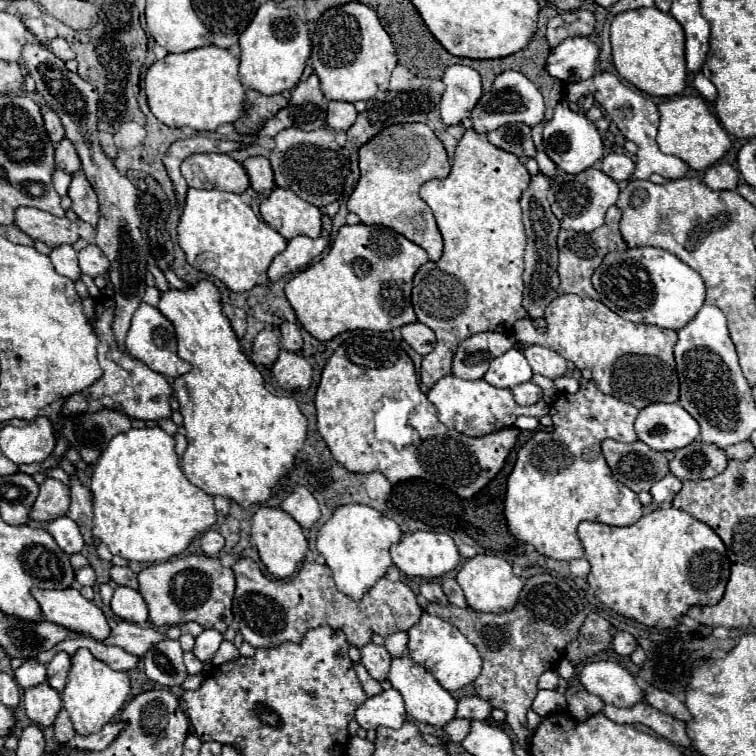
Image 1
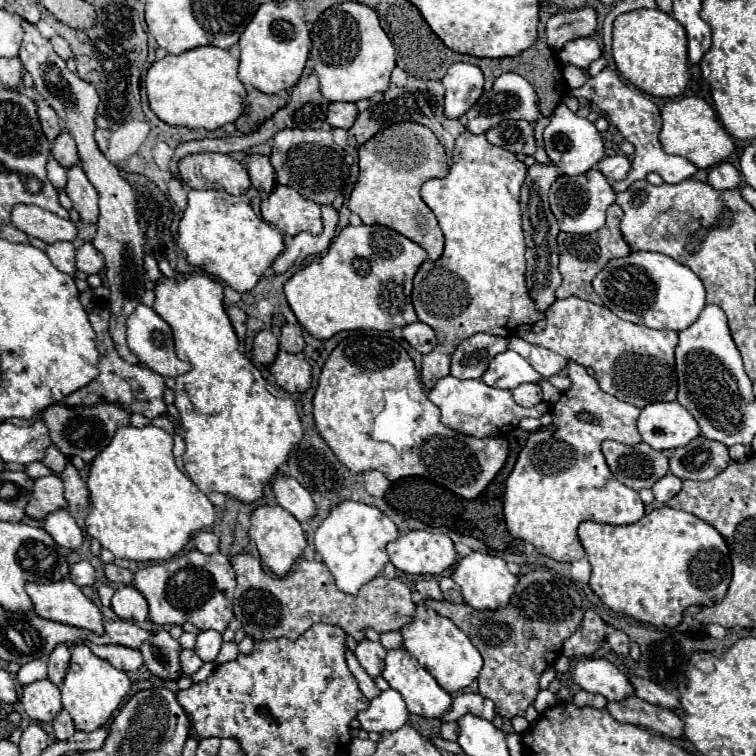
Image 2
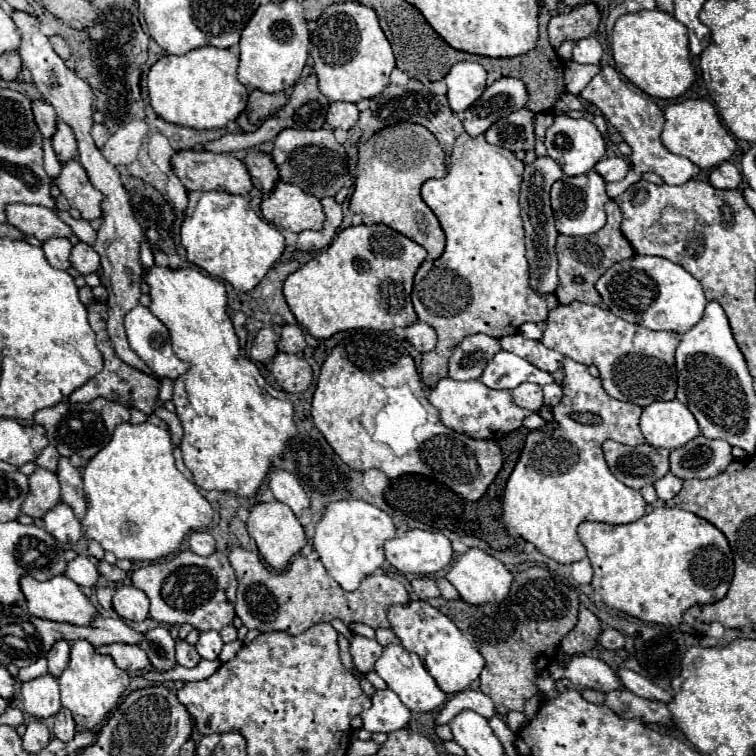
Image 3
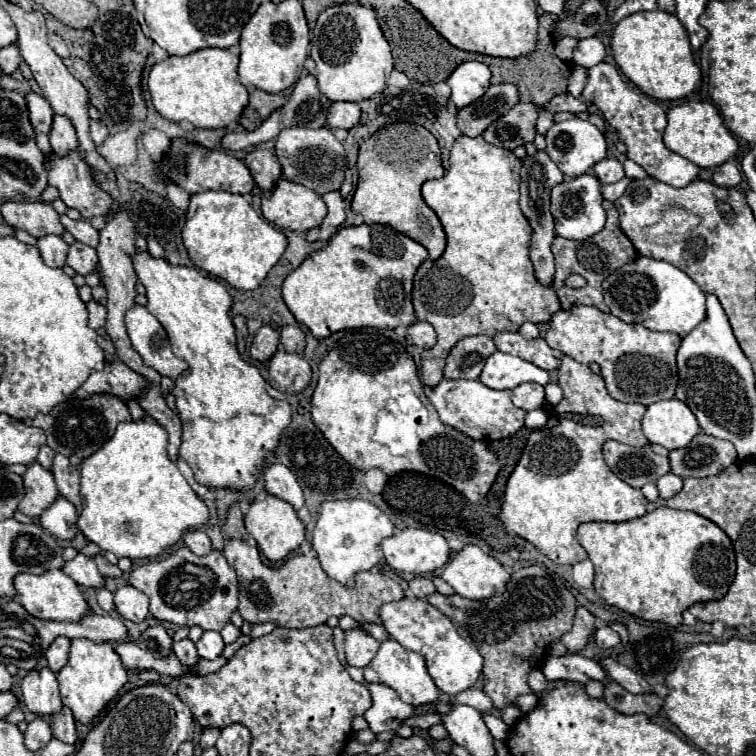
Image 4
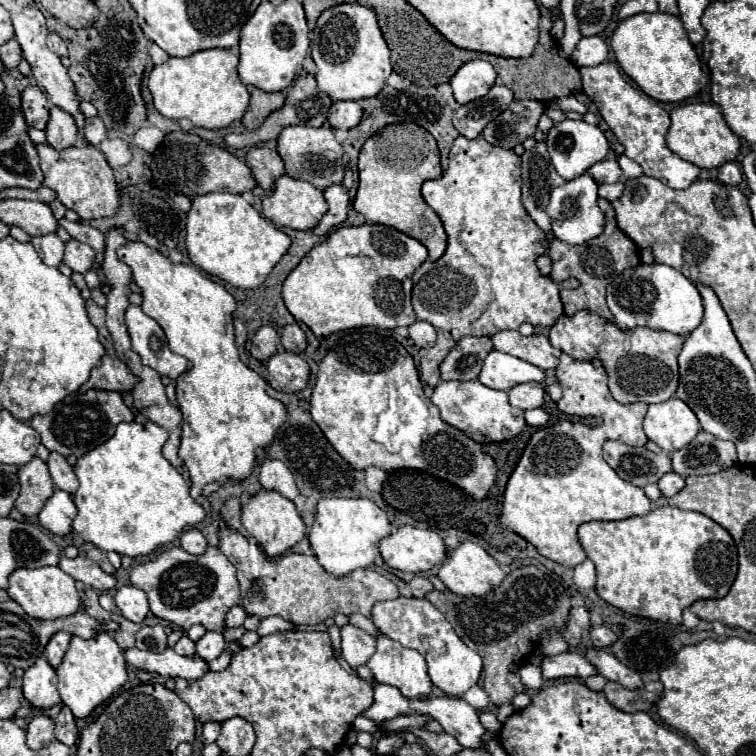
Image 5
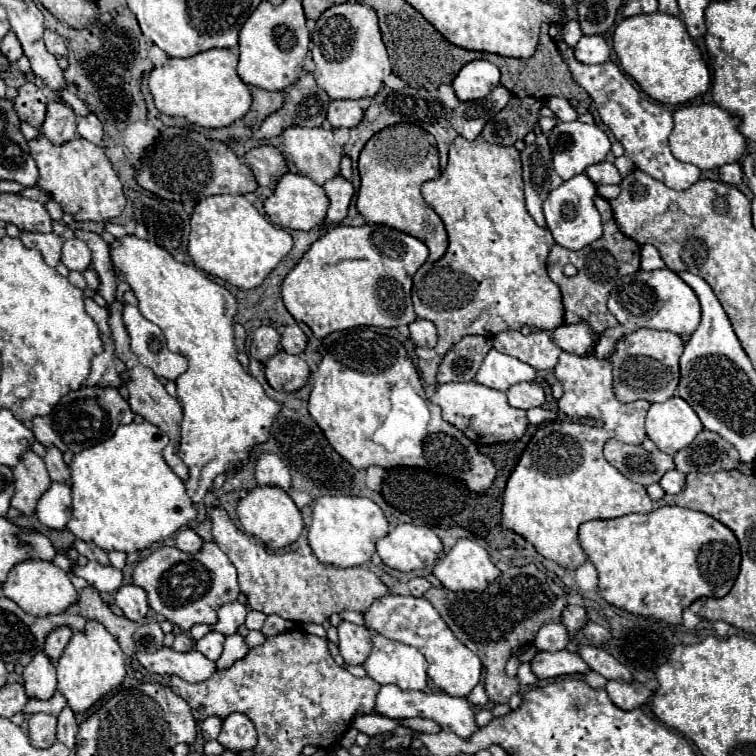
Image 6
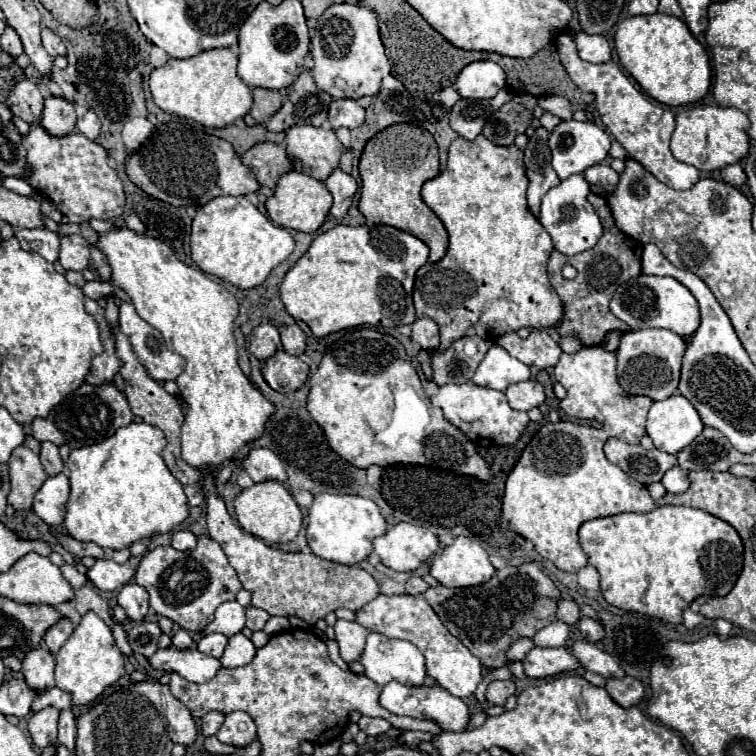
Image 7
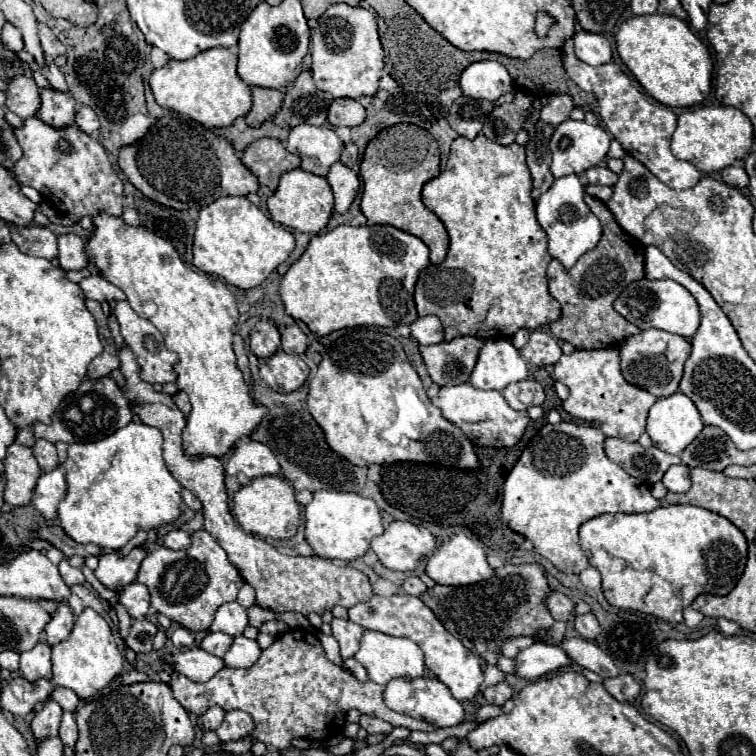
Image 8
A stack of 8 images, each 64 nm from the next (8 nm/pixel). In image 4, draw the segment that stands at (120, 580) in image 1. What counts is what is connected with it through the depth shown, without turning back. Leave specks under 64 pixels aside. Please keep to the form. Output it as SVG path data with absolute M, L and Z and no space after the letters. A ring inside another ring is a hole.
M102 552L94 556L94 562L100 566L100 572L102 572L106 578L112 578L112 576L122 576L122 570L120 570L118 566L112 566L112 564L104 558L104 554L102 554Z

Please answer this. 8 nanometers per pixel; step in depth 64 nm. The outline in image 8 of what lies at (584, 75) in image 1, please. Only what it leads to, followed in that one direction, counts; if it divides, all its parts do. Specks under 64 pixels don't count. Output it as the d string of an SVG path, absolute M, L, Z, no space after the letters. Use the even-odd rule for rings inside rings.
M578 32L574 36L574 52L578 60L590 64L590 66L600 66L612 60L612 46L602 34L592 34L592 32Z

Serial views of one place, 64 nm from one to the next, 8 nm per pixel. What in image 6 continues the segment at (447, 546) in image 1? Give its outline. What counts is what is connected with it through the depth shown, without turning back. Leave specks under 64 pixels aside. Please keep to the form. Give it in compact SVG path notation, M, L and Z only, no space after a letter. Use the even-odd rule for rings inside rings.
M398 524L376 542L376 552L386 566L400 572L412 572L434 566L442 554L442 542L426 526Z

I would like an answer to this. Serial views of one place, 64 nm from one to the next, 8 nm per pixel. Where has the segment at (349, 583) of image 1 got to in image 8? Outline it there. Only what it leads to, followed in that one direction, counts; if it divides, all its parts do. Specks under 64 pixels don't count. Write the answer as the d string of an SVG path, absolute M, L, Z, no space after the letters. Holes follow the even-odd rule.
M314 492L312 502L304 508L306 518L306 542L312 546L316 556L328 560L350 562L368 552L370 540L384 532L382 516L372 498L364 498L352 492Z

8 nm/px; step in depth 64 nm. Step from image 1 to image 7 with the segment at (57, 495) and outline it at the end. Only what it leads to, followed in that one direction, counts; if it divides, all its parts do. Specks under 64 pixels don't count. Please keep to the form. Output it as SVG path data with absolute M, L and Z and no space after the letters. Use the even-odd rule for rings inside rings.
M18 446L16 450L12 450L10 462L8 462L8 474L12 484L8 494L8 504L14 510L32 508L34 494L46 478L46 472L38 460L38 454L34 454L24 446Z

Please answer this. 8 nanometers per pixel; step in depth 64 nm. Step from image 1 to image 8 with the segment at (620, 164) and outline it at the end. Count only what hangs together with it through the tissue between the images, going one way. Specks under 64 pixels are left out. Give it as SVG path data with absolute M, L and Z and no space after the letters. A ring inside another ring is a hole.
M594 166L594 168L590 168L586 172L586 178L588 178L590 184L604 184L604 186L614 186L616 180L618 180L618 176L612 170L608 170L606 166Z

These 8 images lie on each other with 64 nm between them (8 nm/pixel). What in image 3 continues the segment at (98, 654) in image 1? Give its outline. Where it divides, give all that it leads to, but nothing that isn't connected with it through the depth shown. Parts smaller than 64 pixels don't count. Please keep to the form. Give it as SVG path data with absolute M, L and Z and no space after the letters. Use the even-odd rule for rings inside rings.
M108 644L108 646L100 646L96 650L102 654L110 654L114 658L116 666L120 666L126 672L146 670L152 666L152 662L148 660L148 654L138 644Z

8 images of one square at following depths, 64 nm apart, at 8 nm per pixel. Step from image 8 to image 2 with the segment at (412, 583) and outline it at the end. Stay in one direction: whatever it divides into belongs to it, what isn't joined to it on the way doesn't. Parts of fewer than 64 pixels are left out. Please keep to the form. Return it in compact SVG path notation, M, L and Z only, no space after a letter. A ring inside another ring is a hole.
M424 578L420 582L416 582L416 590L418 594L428 600L428 598L436 598L436 600L442 600L442 592L438 588L438 582L434 578Z

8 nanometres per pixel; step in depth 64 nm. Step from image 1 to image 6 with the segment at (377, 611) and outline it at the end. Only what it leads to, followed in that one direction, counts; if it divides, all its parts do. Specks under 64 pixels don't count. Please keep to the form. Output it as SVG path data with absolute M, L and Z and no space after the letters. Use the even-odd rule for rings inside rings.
M214 506L210 520L214 542L236 566L240 590L248 596L248 604L252 610L264 612L268 616L278 614L300 624L322 624L334 612L364 612L376 598L388 594L386 584L382 584L380 578L366 566L338 568L322 564L314 554L304 556L298 552L272 552L260 540L236 528L226 510L220 506Z

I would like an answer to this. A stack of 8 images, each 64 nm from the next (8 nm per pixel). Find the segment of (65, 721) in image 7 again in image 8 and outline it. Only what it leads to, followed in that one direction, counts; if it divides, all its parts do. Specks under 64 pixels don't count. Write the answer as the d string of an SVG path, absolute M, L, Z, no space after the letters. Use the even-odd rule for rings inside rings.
M64 712L64 716L62 716L60 738L62 738L64 746L74 748L74 744L78 740L78 728L76 728L76 720L74 720L74 714L72 712Z

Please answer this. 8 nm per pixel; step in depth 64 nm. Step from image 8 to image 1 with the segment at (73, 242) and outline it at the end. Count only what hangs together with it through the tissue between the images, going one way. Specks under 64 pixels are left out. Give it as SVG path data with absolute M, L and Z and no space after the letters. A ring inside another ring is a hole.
M88 244L86 248L82 248L78 252L78 262L80 262L80 270L92 278L106 274L108 270L108 258L102 254L102 250L94 244Z

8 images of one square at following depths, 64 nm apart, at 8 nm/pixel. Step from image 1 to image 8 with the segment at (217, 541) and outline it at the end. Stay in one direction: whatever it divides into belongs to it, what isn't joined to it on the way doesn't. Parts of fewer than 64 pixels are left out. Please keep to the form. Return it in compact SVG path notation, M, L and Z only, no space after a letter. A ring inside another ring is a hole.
M172 530L172 532L156 538L156 546L166 546L170 550L184 550L190 546L190 536L182 530Z

